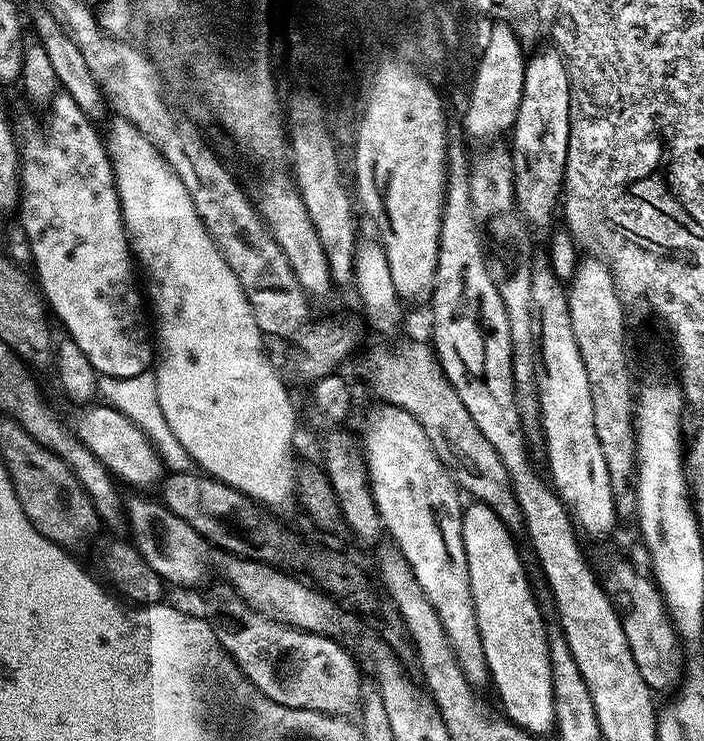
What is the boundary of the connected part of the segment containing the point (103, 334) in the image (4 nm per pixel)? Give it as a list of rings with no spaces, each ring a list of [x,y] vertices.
[[[60,90],[57,91],[56,94],[52,97],[51,103],[50,103],[50,110],[52,110],[52,113],[48,116],[48,121],[44,124],[44,132],[42,129],[39,128],[38,125],[35,124],[34,121],[28,120],[24,124],[24,129],[19,129],[18,132],[18,155],[20,158],[20,195],[18,197],[18,213],[20,212],[20,224],[19,227],[22,229],[24,234],[24,239],[28,241],[28,251],[30,253],[30,264],[31,267],[36,267],[36,276],[38,279],[40,279],[40,288],[39,291],[42,293],[44,291],[43,299],[46,301],[48,299],[48,304],[50,307],[52,307],[52,312],[54,315],[57,316],[58,319],[61,320],[62,323],[64,323],[64,328],[67,333],[67,335],[75,342],[75,344],[78,346],[78,350],[82,350],[82,354],[86,354],[86,358],[89,362],[91,362],[93,368],[96,369],[97,373],[101,377],[113,377],[115,379],[126,379],[130,378],[131,376],[142,374],[143,372],[149,371],[150,365],[153,363],[154,360],[154,344],[153,341],[150,339],[150,324],[148,321],[148,324],[146,321],[144,321],[144,308],[142,305],[140,305],[140,292],[138,289],[136,289],[136,280],[134,277],[132,277],[132,268],[134,269],[134,257],[132,255],[131,247],[128,243],[128,231],[124,228],[124,216],[120,213],[120,199],[118,198],[118,194],[116,193],[116,179],[114,178],[114,174],[112,173],[112,159],[108,156],[108,149],[106,147],[105,141],[102,139],[101,133],[100,136],[98,133],[96,133],[97,125],[93,123],[93,121],[89,120],[86,114],[82,112],[78,108],[78,105],[76,102],[74,102],[74,99],[68,94],[67,92]]]

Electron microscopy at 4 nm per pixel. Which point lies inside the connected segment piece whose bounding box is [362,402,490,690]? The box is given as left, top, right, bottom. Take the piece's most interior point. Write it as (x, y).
(415, 493)

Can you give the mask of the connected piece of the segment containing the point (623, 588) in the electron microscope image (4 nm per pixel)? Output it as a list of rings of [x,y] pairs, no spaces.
[[[623,555],[612,556],[604,564],[602,584],[620,616],[630,652],[634,656],[635,665],[638,666],[643,681],[653,693],[671,693],[681,683],[686,672],[685,645],[676,633],[672,617],[664,606],[664,597],[660,595],[660,589],[647,579],[649,580],[649,577],[637,571],[635,565]]]

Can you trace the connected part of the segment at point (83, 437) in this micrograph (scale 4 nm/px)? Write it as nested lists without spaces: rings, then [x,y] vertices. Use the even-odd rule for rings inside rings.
[[[96,403],[88,406],[93,406],[93,408],[86,409],[77,418],[76,426],[74,424],[75,436],[105,464],[109,472],[119,481],[126,480],[133,484],[136,490],[148,490],[144,488],[150,487],[151,484],[159,485],[165,475],[166,467],[160,460],[155,446],[148,440],[147,434],[126,414],[120,413],[107,403]]]

